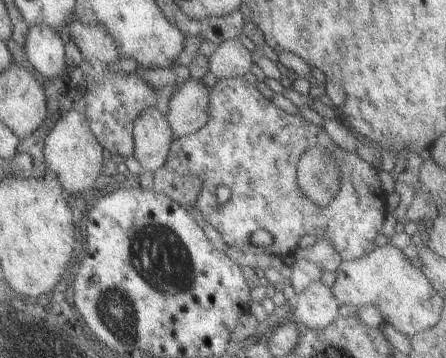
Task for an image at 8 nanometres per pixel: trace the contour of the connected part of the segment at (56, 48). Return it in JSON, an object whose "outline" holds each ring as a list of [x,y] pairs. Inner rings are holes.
{"outline":[[[38,25],[29,27],[23,51],[30,68],[42,81],[53,81],[64,74],[64,42],[59,32]]]}

